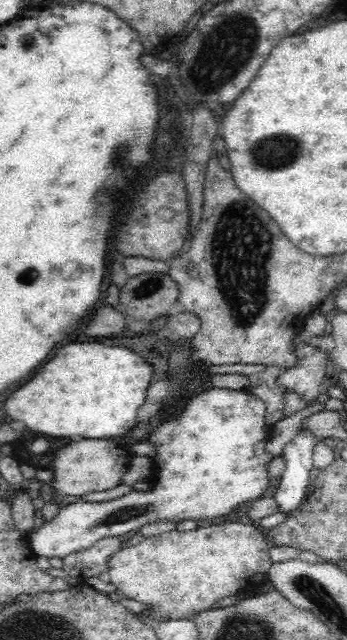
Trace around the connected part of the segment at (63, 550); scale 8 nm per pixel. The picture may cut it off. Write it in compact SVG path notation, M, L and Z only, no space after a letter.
M210 387L204 391L193 394L190 398L186 399L184 405L180 407L180 413L174 415L174 417L160 418L155 420L155 426L149 431L146 442L152 444L152 450L156 450L156 457L150 457L152 466L150 467L150 473L154 476L154 483L150 486L149 490L140 491L136 489L130 489L130 491L124 495L121 495L117 499L109 499L102 502L84 502L79 500L72 505L62 506L56 517L51 518L50 521L44 523L40 529L36 532L27 534L29 538L29 546L32 553L36 556L42 555L42 557L66 557L70 553L76 553L78 550L90 547L93 543L96 543L99 539L105 537L121 536L123 533L129 531L138 531L141 527L148 525L149 523L156 523L157 521L168 522L182 522L182 521L196 521L196 523L213 523L225 520L229 513L232 513L240 505L244 503L250 504L257 499L264 498L264 495L268 493L268 489L272 487L273 475L268 471L268 465L274 458L273 455L267 450L267 443L269 442L270 435L272 433L272 426L266 424L266 403L260 398L254 396L249 390L233 390L229 388Z

